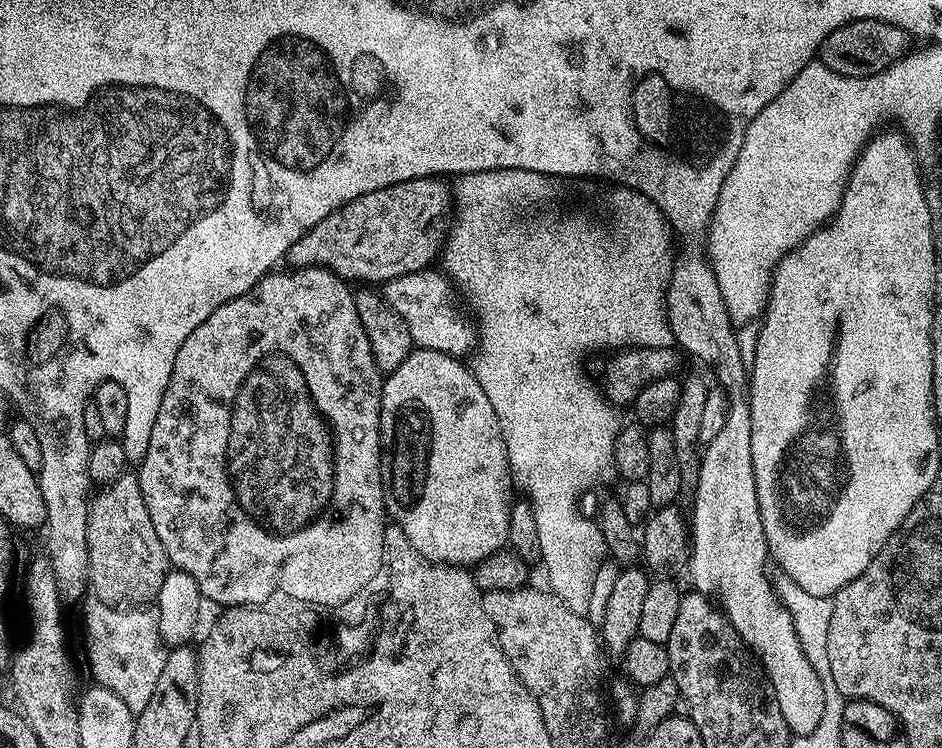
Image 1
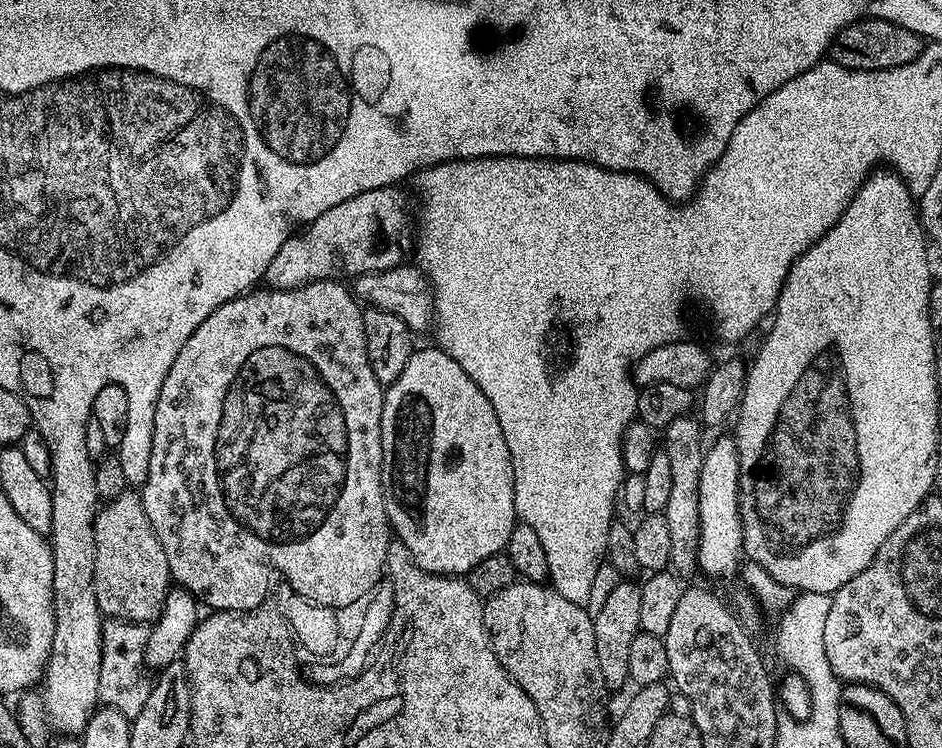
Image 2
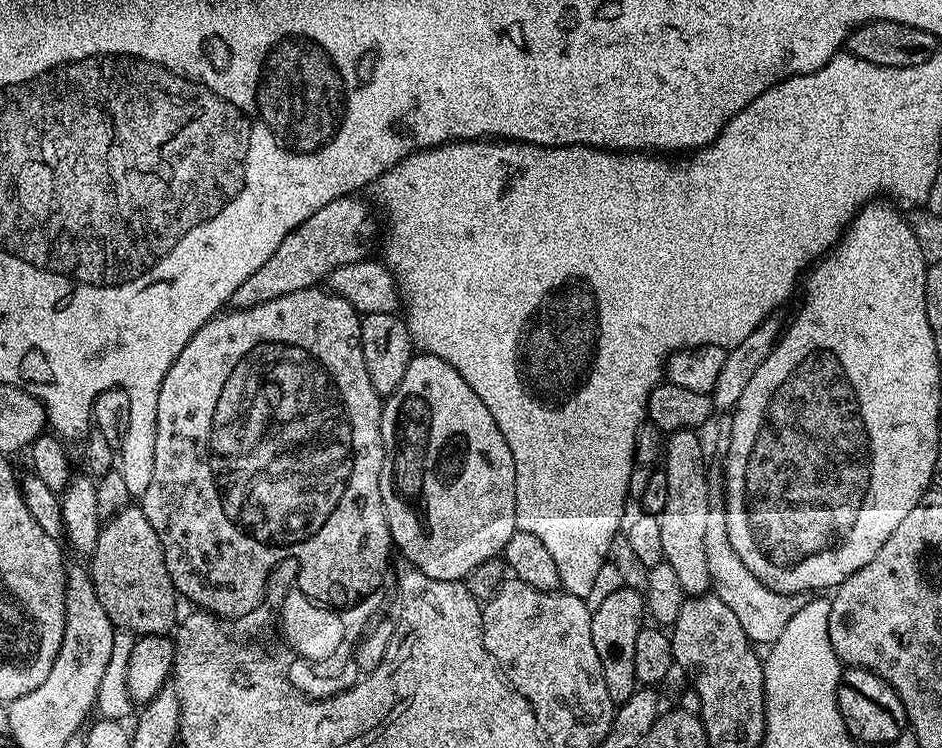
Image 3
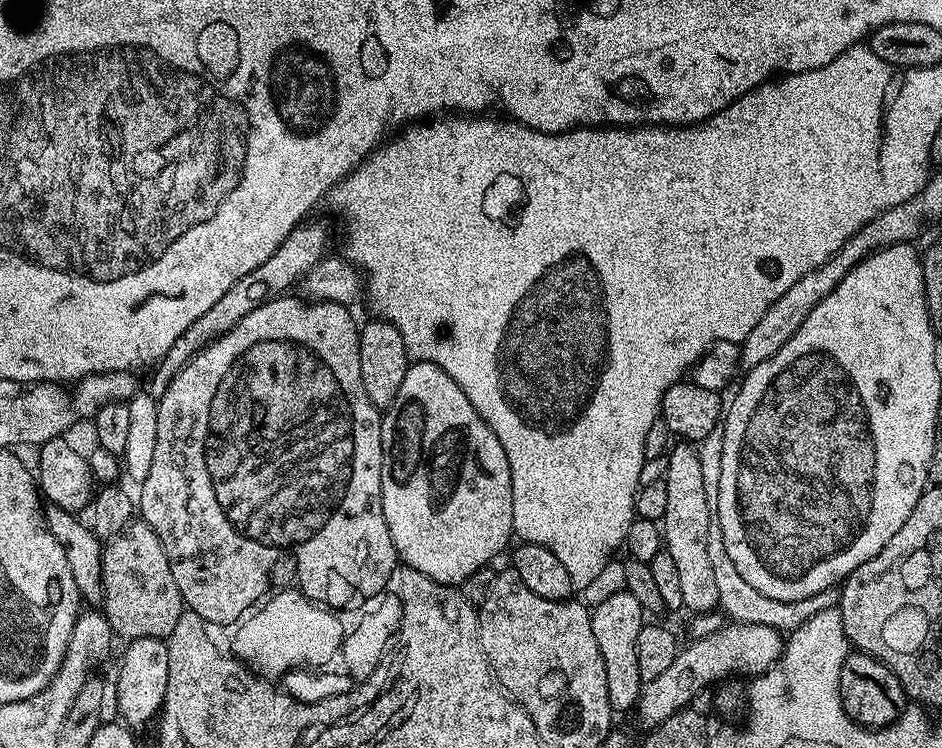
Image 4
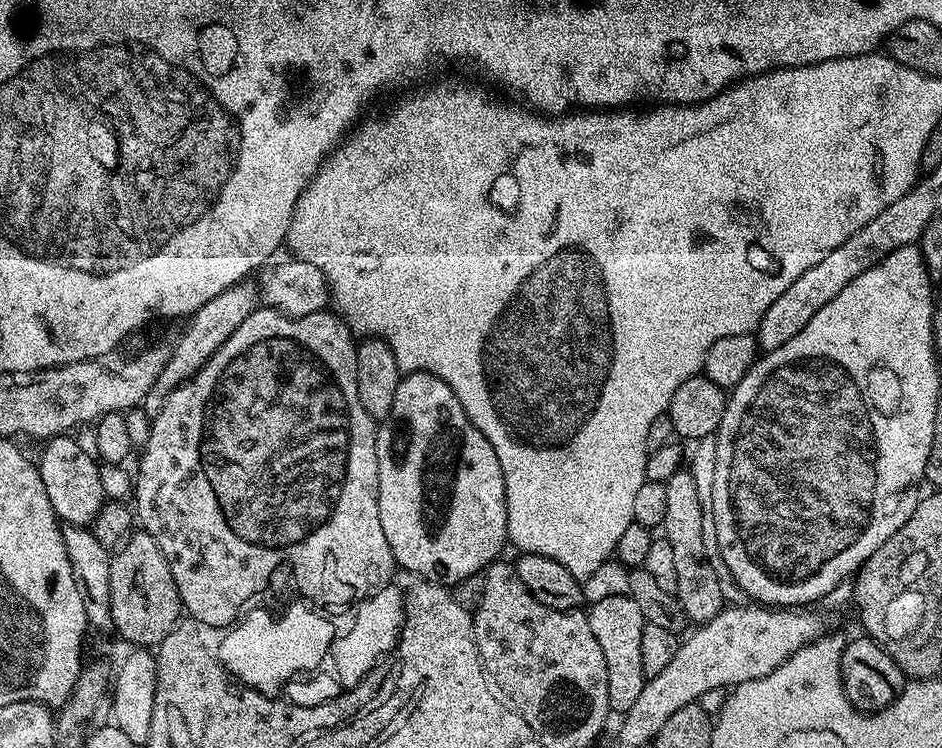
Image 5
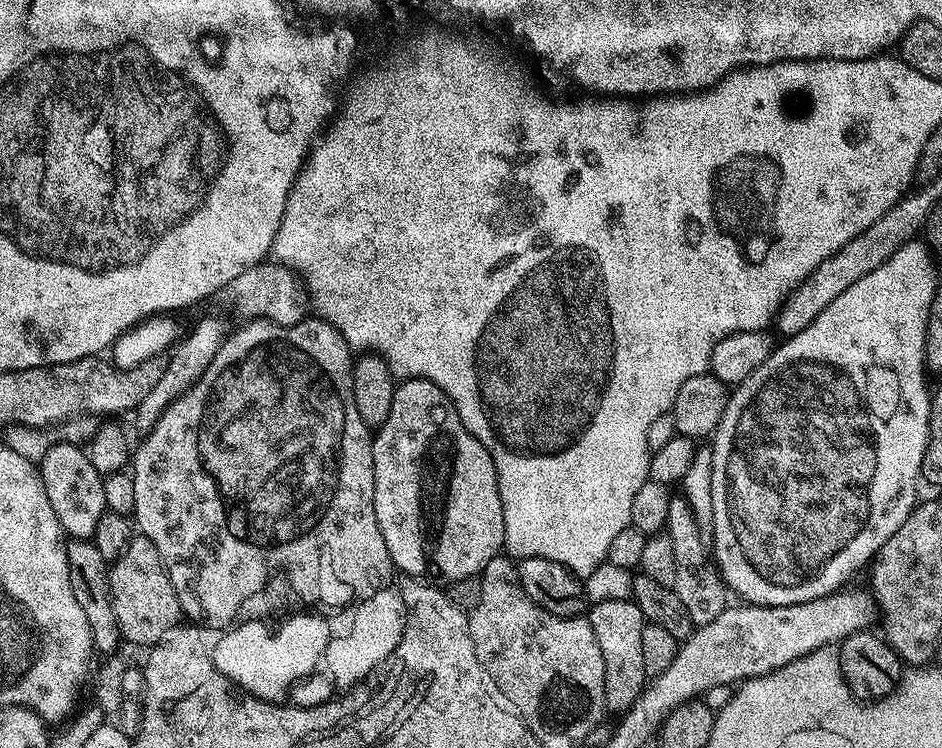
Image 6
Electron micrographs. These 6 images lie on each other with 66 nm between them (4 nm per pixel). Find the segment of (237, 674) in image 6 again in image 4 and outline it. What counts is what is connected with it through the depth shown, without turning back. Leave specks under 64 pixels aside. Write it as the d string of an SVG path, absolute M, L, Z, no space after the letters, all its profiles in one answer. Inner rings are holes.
M296 596L279 598L276 605L243 628L236 639L233 655L246 666L256 663L257 667L266 669L266 673L282 675L288 672L291 664L326 661L337 649L341 627L342 624L334 619L332 612L317 612Z

